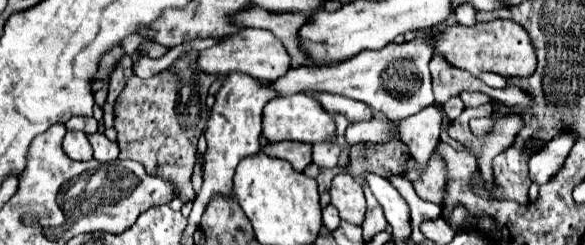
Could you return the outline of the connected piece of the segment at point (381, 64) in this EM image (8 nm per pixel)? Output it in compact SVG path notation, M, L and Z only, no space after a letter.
M429 37L413 39L409 43L389 43L377 51L363 51L357 57L351 57L337 65L319 65L313 69L297 67L289 69L287 75L273 83L273 89L279 95L293 95L299 91L327 91L337 93L343 97L351 97L369 105L373 111L385 115L391 121L401 121L409 115L415 115L423 107L435 105L433 91L431 91L431 73L429 61L433 53L429 53Z

